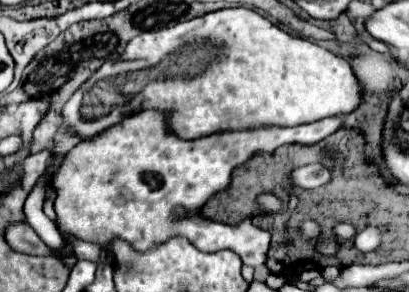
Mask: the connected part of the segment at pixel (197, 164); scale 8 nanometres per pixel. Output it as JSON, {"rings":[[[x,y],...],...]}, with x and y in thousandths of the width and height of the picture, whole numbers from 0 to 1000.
{"rings":[[[340,384],[320,404],[306,404],[296,432],[276,432],[276,445],[257,445],[257,459],[242,459],[227,473],[227,486],[193,486],[154,548],[149,582],[130,610],[134,644],[134,719],[139,719],[137,771],[152,801],[183,801],[203,822],[222,822],[244,842],[262,842],[276,815],[306,815],[320,842],[335,856],[364,856],[369,842],[403,829],[423,801],[443,801],[452,815],[477,822],[477,836],[516,836],[516,849],[570,849],[594,904],[609,904],[626,918],[645,908],[653,890],[663,801],[619,774],[614,753],[589,753],[584,767],[545,767],[521,760],[501,740],[467,740],[457,753],[428,753],[418,740],[423,705],[452,705],[452,712],[491,712],[516,671],[531,658],[560,644],[565,596],[579,568],[599,562],[619,527],[628,521],[672,521],[682,500],[697,493],[770,493],[819,445],[834,438],[834,411],[824,404],[790,404],[775,418],[711,432],[711,438],[638,438],[614,452],[560,452],[560,459],[531,459],[511,473],[487,473],[482,486],[452,486],[428,473],[403,445],[403,425],[394,418],[394,390],[374,384]]]}

